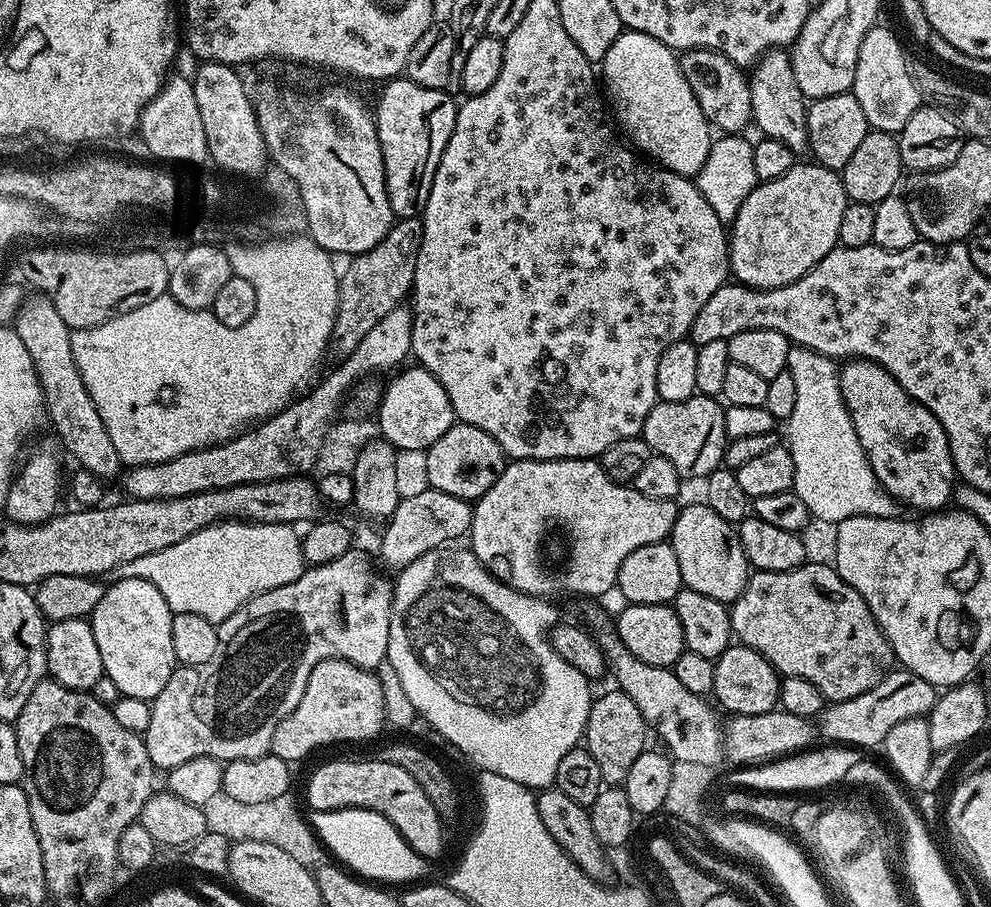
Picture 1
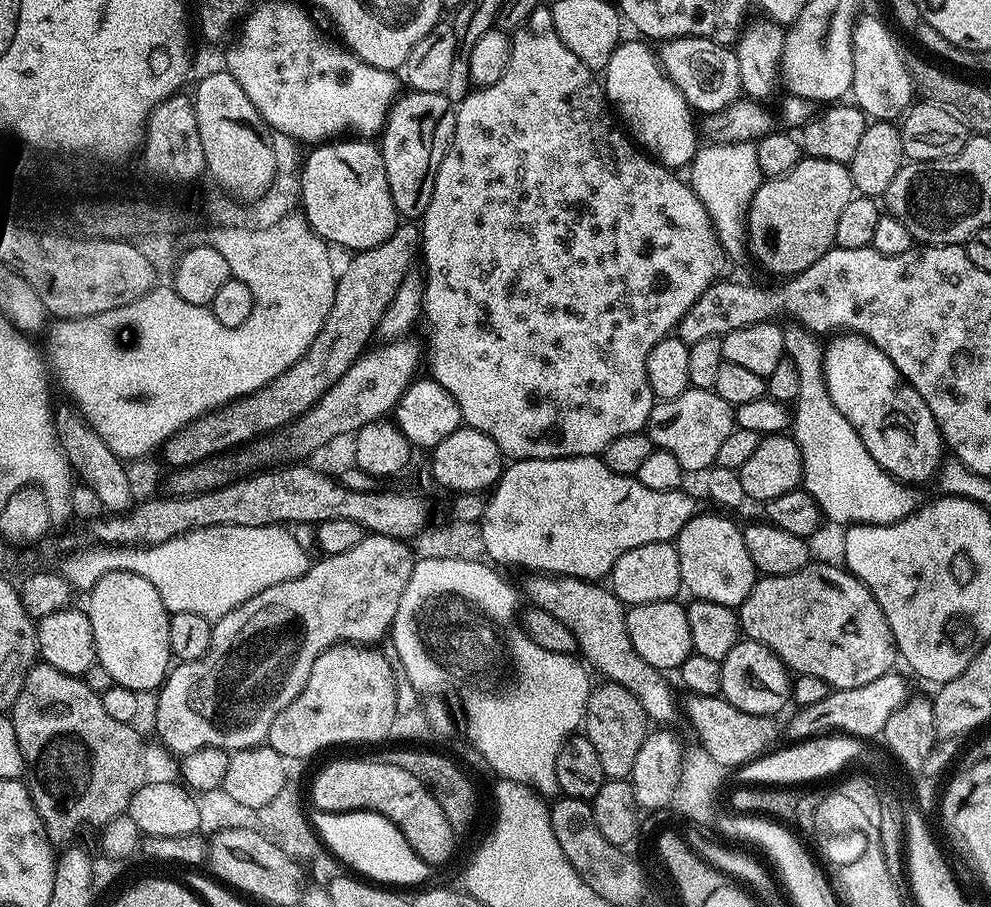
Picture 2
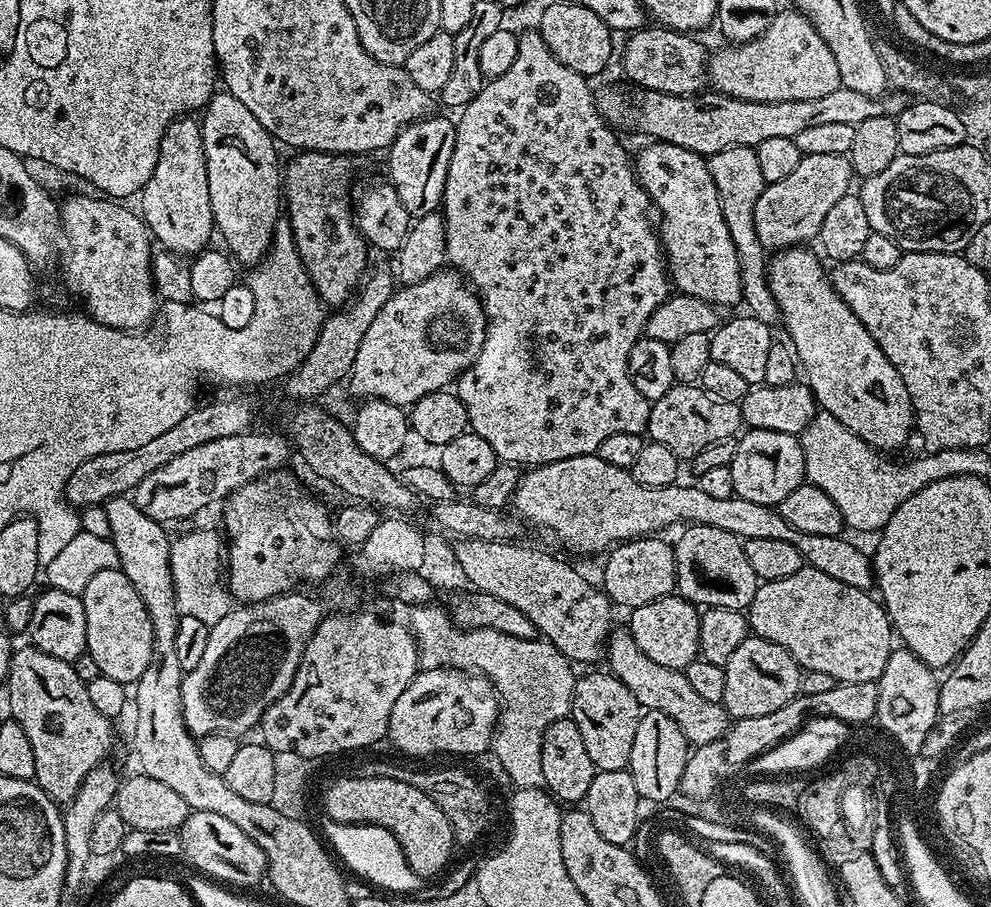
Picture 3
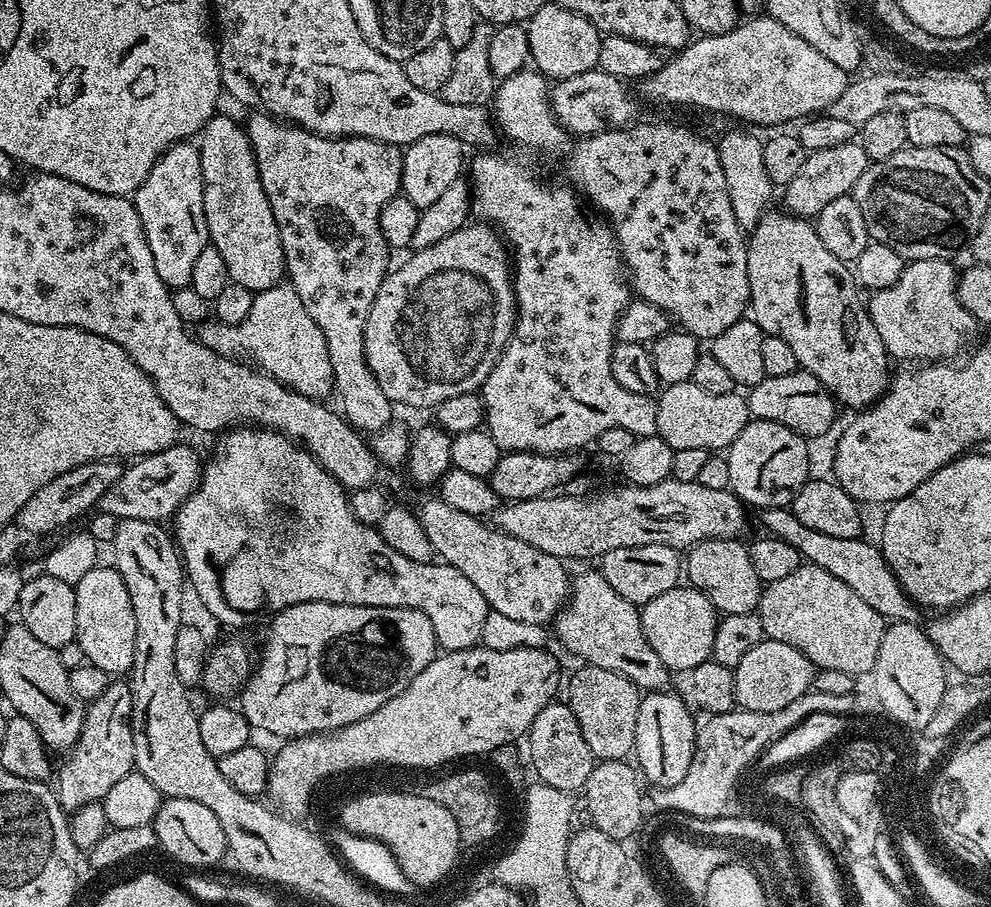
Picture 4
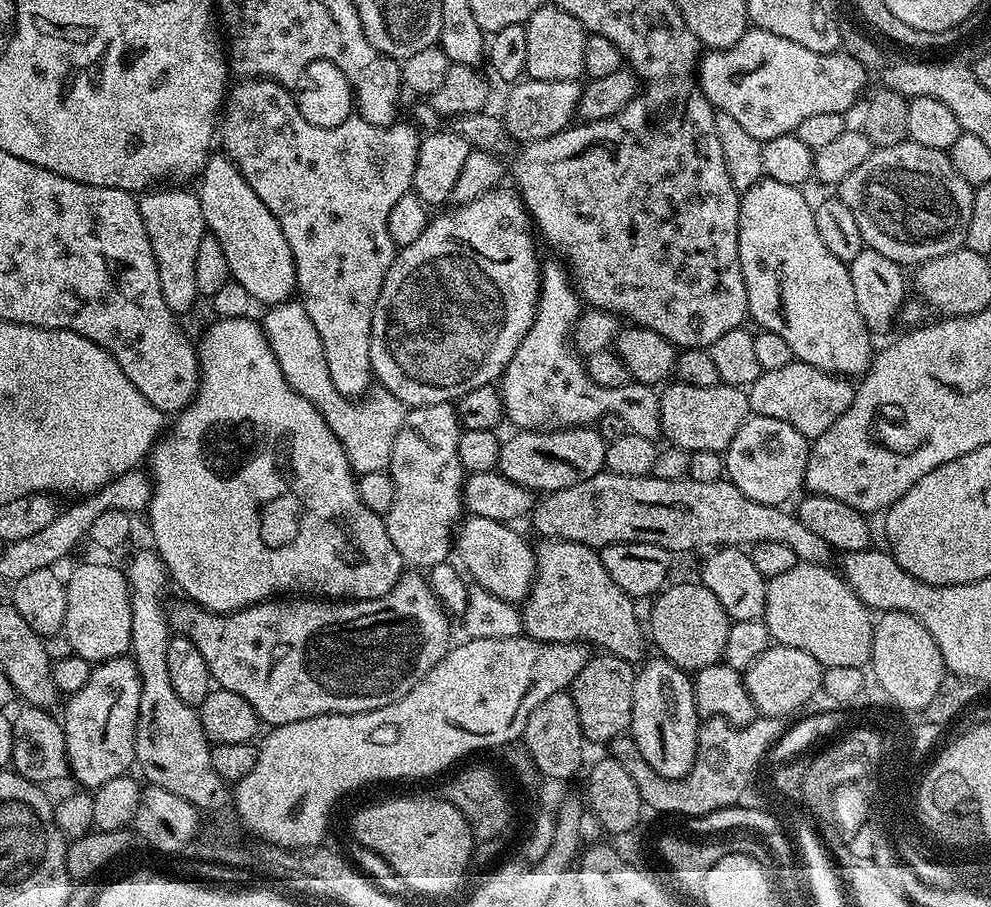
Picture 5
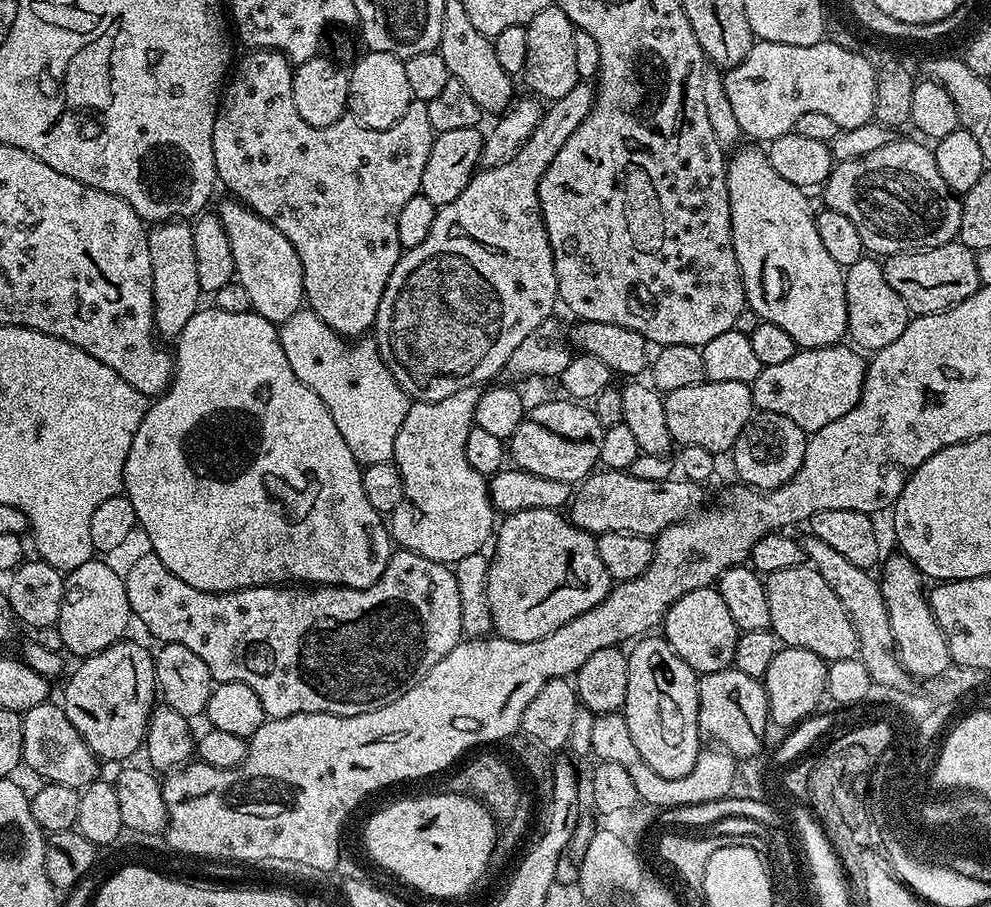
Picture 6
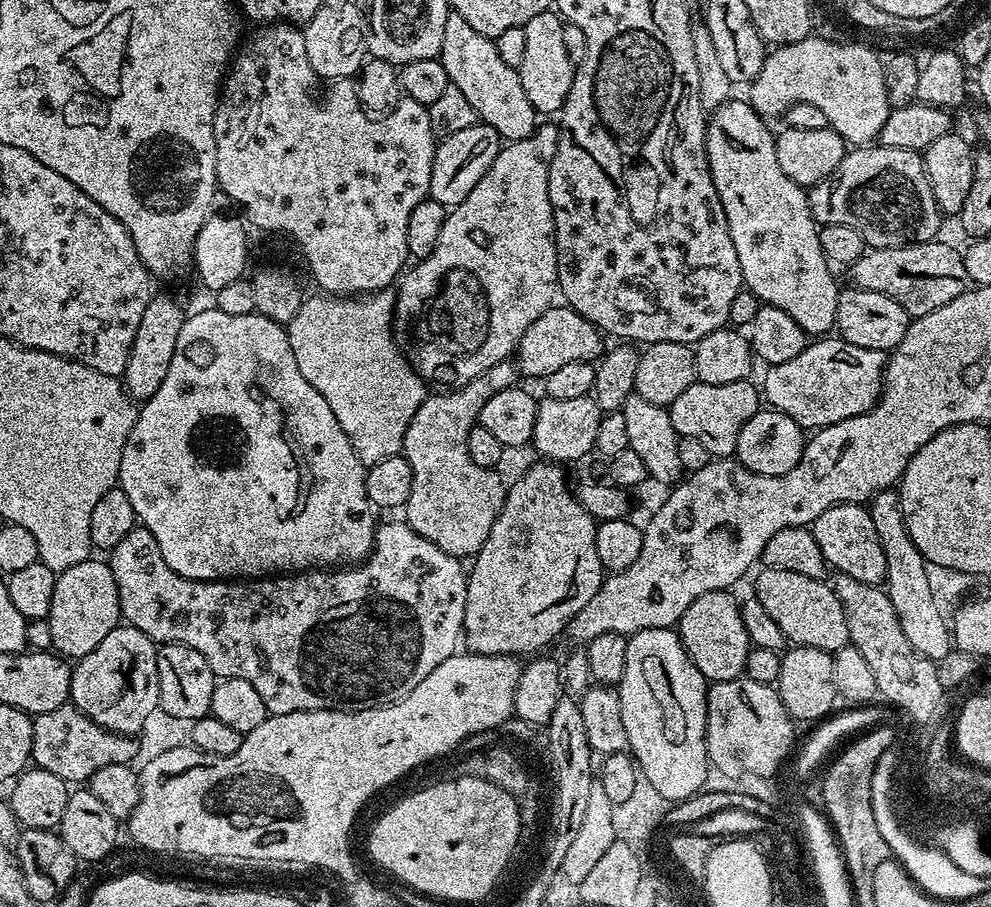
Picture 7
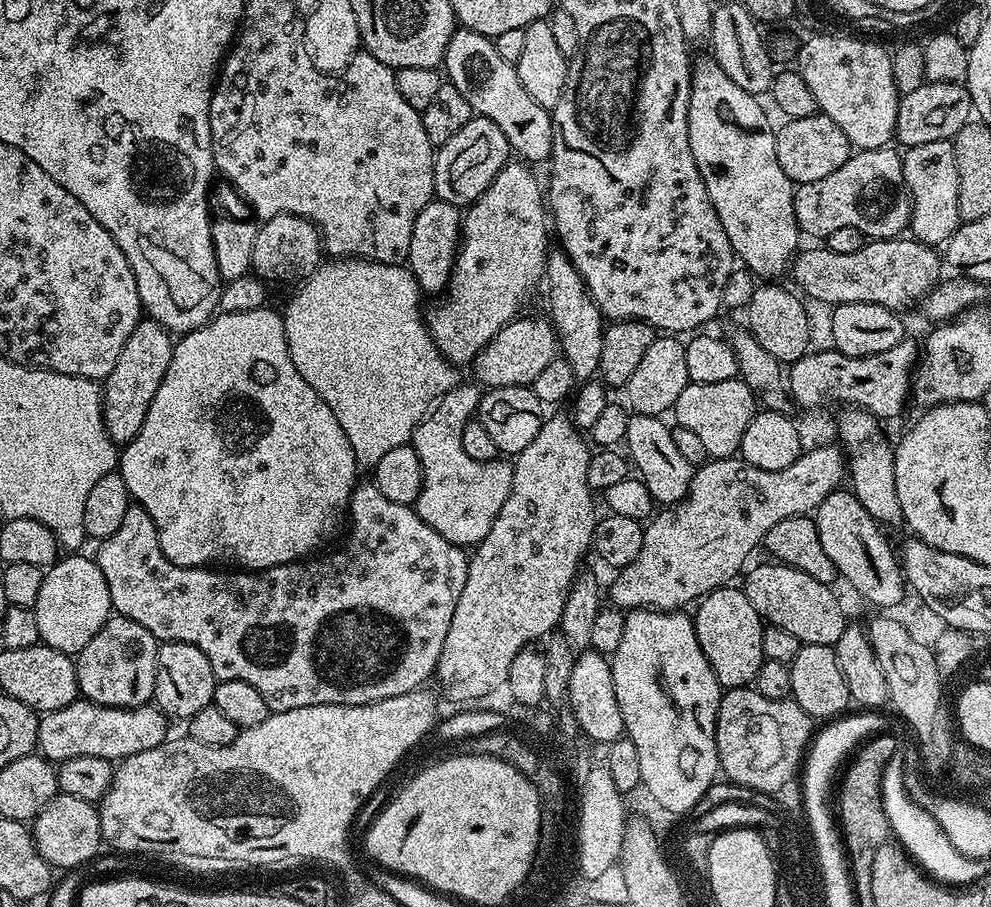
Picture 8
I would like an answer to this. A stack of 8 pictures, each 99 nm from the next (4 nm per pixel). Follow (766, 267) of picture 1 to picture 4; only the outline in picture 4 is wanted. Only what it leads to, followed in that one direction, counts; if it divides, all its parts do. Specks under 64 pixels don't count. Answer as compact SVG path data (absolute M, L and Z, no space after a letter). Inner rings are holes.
M849 142L842 146L829 146L826 150L809 152L806 162L802 162L802 170L794 178L794 182L783 185L783 207L791 215L814 218L834 198L842 198L851 193L852 187L862 178L870 161L866 150L862 150L859 142Z

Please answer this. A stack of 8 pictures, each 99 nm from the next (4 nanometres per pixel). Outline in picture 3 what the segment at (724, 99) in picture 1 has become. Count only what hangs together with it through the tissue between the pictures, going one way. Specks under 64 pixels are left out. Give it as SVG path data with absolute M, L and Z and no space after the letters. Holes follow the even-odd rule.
M659 26L637 28L625 39L628 41L624 44L624 72L629 76L627 79L637 88L658 90L662 94L694 96L703 93L709 83L710 52L696 39L695 35L676 32L673 28Z

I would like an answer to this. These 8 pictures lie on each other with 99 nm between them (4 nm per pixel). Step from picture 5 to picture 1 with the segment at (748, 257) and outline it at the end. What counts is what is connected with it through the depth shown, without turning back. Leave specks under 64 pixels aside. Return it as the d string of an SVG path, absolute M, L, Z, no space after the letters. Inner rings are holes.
M852 358L840 368L840 389L846 402L848 412L854 422L854 434L858 434L858 442L862 442L862 450L874 470L881 486L887 490L901 505L917 508L917 513L938 512L949 507L958 483L956 467L950 454L950 446L946 438L946 430L882 366L873 360Z

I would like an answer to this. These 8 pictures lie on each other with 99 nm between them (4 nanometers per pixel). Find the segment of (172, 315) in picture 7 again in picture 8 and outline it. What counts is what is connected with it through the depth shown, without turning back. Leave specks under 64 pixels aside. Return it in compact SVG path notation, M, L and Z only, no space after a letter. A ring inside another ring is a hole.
M141 318L130 338L126 338L126 346L122 346L122 354L118 354L114 370L110 370L102 382L106 434L110 434L116 445L129 444L138 430L142 430L142 422L146 422L146 410L150 410L150 402L154 402L154 394L158 394L162 378L166 378L166 366L170 366L173 343L173 333L157 320L147 318Z

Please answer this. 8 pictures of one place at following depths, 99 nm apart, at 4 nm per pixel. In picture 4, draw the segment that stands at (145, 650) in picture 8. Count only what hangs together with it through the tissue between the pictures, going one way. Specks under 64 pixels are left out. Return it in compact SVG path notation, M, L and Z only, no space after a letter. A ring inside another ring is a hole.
M120 678L113 679L106 686L106 690L98 694L98 698L90 701L84 713L82 734L63 760L64 765L61 768L59 765L58 775L55 777L57 780L54 791L61 808L68 814L87 804L101 803L118 781L134 771L136 764L132 733L132 692L128 682Z

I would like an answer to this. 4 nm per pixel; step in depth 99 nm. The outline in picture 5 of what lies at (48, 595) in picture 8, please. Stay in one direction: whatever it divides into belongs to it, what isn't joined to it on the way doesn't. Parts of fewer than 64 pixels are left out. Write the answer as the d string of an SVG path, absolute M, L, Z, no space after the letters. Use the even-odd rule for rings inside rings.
M80 564L66 576L66 618L63 634L70 638L75 655L90 662L113 660L131 649L132 594L128 591L128 577L112 564Z

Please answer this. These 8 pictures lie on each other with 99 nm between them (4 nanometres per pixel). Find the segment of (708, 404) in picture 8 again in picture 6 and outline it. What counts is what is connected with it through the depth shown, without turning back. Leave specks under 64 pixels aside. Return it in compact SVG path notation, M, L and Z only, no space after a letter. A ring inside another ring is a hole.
M705 379L702 384L682 386L682 390L667 393L664 396L664 409L666 410L666 426L677 445L702 446L717 454L727 453L736 444L738 434L742 434L742 430L754 415L752 386L742 382L714 382Z

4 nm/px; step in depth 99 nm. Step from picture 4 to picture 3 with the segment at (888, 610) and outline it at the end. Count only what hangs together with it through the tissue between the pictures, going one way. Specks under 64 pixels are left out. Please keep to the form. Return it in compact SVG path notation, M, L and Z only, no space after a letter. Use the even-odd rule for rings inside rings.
M598 455L575 456L549 464L537 464L529 467L521 475L520 484L516 487L514 512L525 525L537 528L544 536L549 536L560 548L568 552L577 552L580 556L592 556L595 552L607 553L613 546L625 540L639 540L645 536L660 534L663 528L671 524L687 526L689 524L705 524L718 526L718 530L726 530L734 534L742 542L750 538L779 538L782 542L790 542L790 546L798 546L805 565L814 570L822 570L822 574L830 574L830 578L838 578L838 582L846 582L846 586L854 586L863 592L869 591L874 584L874 569L866 551L855 548L843 535L827 536L826 534L802 534L802 530L794 530L786 518L782 518L779 507L762 502L746 502L741 496L730 498L714 498L706 494L698 486L692 488L685 482L677 482L670 486L642 486L633 478L627 468L610 466L610 462L602 462Z

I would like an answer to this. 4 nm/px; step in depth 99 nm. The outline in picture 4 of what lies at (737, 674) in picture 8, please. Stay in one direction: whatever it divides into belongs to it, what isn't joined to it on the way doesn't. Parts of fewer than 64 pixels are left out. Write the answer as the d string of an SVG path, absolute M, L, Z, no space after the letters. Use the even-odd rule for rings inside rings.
M677 586L666 590L666 594L658 594L658 598L642 605L640 621L646 642L650 642L654 654L662 658L669 673L687 674L694 670L694 666L702 666L702 662L712 659L718 613L710 598L706 598L706 594L697 588Z

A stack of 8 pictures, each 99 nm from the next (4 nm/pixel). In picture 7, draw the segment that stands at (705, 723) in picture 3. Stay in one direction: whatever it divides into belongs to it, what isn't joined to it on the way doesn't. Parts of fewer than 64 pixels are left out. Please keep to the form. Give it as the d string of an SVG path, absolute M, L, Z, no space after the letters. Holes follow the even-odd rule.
M536 462L524 472L521 480L511 481L504 505L490 526L486 542L476 551L466 575L466 614L463 643L467 651L483 656L523 657L523 652L536 654L568 624L598 594L606 575L596 549L597 519L583 508L577 493L568 489L565 469L555 462Z

